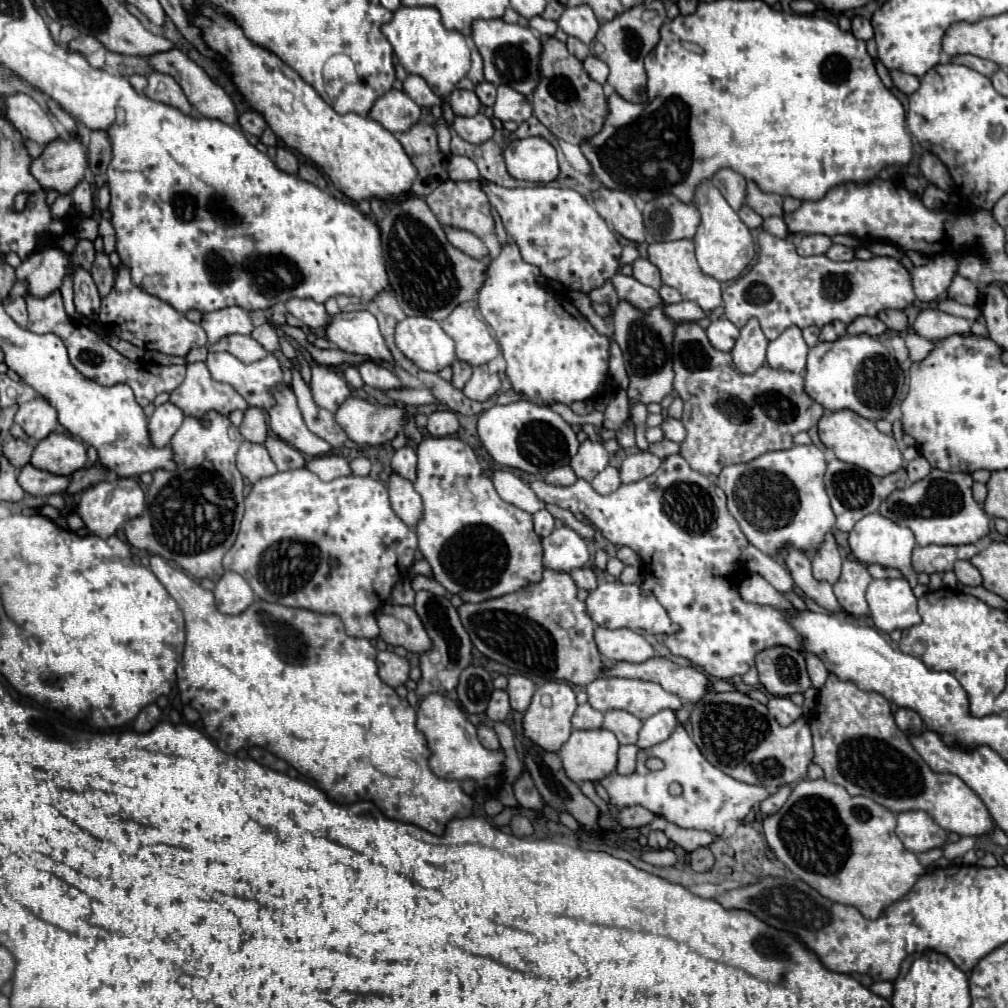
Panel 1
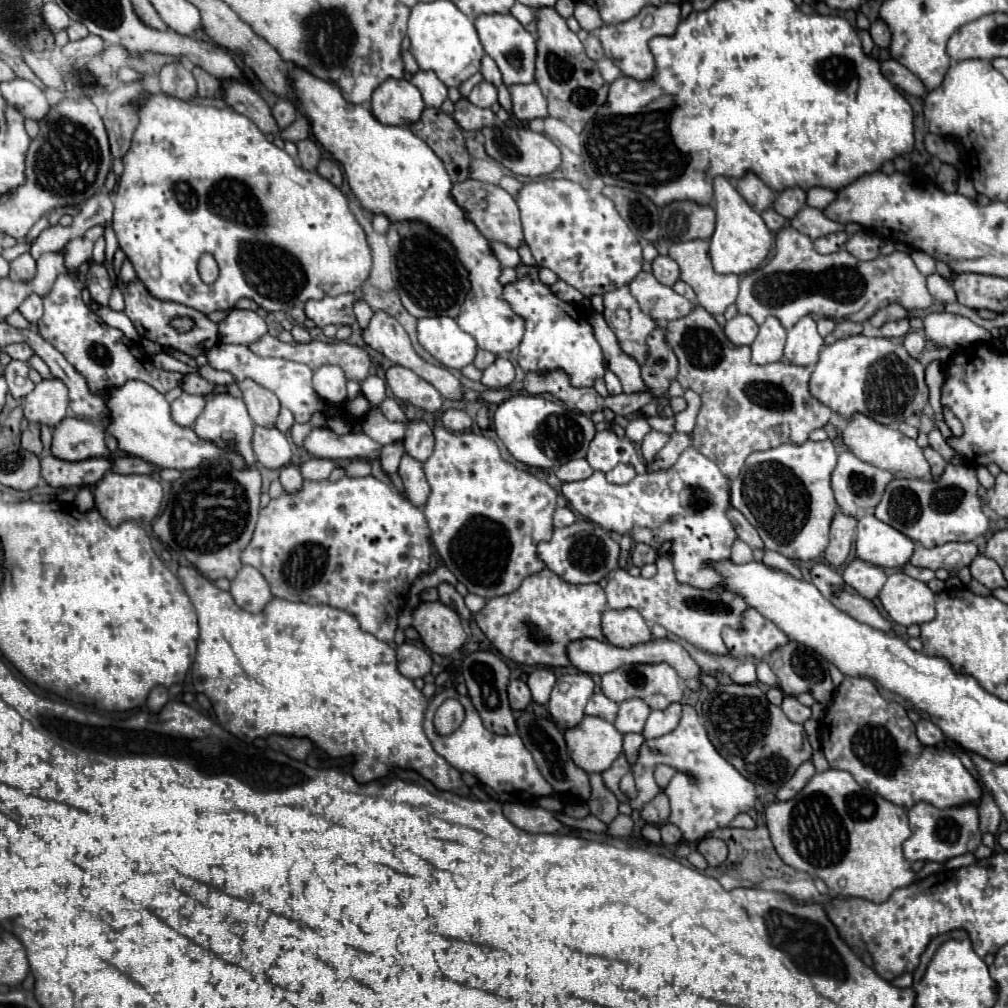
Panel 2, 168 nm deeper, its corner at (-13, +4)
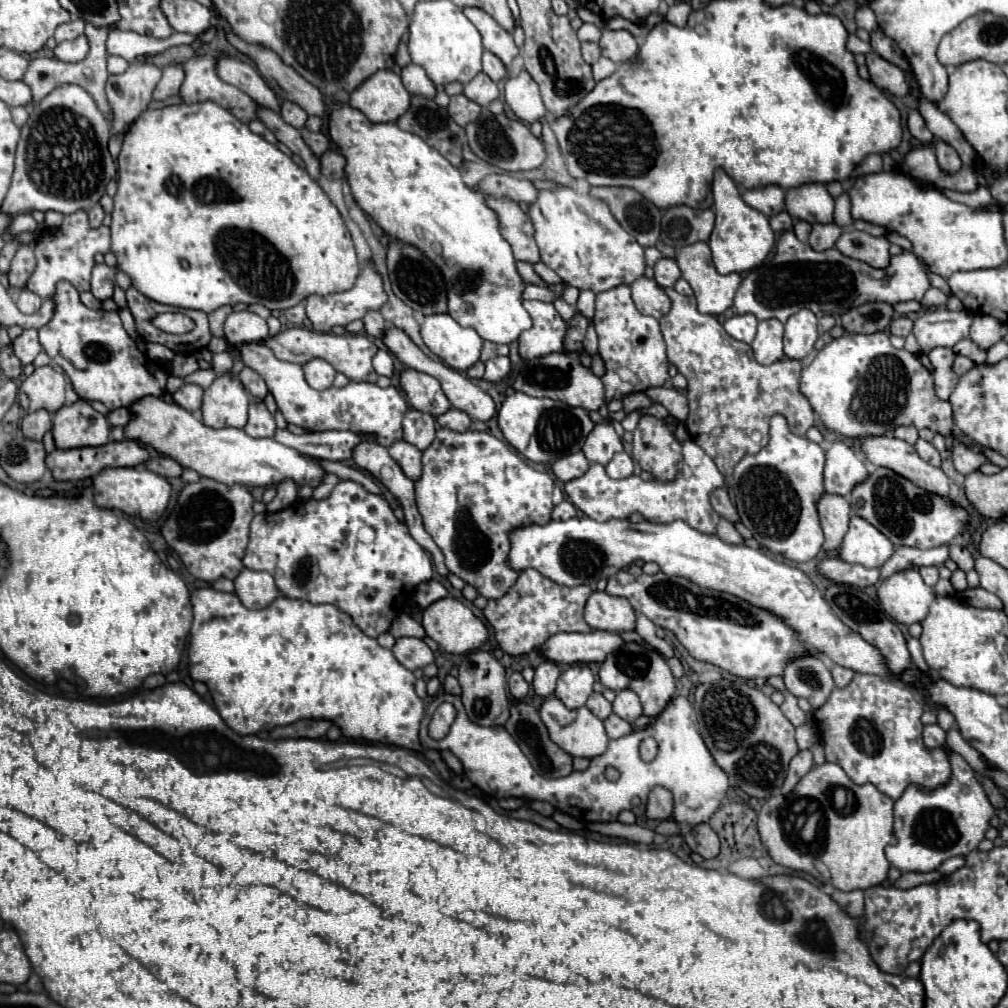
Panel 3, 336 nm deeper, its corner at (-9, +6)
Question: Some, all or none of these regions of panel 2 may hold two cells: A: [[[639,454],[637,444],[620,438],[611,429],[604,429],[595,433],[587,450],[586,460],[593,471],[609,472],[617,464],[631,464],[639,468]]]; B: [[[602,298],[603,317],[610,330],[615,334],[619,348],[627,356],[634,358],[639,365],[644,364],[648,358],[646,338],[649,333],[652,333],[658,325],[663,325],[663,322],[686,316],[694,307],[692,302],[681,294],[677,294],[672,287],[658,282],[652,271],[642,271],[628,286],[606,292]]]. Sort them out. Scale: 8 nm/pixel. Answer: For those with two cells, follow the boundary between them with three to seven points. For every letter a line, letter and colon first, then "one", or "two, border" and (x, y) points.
A: one
B: two, border (628, 286), (628, 290), (638, 306), (658, 324)

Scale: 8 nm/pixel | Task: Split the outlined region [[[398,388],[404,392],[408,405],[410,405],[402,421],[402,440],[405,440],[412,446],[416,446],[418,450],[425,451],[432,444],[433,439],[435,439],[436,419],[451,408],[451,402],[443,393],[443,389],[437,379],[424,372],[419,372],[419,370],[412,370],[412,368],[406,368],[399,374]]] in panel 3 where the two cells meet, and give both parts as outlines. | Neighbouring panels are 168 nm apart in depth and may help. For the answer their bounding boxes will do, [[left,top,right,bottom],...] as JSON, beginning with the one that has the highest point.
[[399,368,451,418],[402,407,436,451]]

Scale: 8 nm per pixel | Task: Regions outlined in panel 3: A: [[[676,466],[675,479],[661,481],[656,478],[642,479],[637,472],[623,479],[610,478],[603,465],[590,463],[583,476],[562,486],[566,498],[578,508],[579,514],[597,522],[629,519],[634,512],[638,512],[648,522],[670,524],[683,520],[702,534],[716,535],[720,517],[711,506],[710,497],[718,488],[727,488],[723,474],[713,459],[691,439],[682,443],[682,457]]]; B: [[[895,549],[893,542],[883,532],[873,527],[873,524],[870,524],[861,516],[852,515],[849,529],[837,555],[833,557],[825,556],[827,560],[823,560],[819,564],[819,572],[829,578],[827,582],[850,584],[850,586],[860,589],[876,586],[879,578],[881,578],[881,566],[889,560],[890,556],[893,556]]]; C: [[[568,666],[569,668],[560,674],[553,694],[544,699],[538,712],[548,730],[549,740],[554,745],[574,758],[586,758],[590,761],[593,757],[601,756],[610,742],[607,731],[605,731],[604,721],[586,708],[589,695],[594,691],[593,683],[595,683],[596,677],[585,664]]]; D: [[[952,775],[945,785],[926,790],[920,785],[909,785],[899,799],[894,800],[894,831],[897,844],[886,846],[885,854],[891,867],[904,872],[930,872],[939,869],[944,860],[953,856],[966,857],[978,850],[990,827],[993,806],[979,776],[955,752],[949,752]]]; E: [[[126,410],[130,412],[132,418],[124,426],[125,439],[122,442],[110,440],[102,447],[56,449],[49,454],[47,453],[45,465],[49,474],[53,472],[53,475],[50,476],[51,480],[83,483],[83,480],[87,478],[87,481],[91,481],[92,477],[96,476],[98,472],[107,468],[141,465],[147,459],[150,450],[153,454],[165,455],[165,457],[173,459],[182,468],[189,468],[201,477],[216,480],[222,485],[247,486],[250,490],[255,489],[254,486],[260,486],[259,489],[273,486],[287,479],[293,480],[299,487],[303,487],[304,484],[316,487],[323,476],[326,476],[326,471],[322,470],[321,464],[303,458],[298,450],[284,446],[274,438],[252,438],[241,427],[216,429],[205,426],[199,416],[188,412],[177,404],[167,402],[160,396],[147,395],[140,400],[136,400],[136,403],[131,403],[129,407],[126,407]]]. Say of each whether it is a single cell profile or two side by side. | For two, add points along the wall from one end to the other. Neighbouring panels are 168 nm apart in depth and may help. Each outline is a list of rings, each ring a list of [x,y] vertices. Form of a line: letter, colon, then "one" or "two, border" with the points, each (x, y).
A: one
B: two, border (836, 556), (851, 563), (860, 563), (866, 567), (876, 567), (879, 569)
C: two, border (551, 695), (555, 696), (567, 708), (585, 706)
D: one
E: two, border (125, 439), (138, 440), (145, 444), (149, 450)

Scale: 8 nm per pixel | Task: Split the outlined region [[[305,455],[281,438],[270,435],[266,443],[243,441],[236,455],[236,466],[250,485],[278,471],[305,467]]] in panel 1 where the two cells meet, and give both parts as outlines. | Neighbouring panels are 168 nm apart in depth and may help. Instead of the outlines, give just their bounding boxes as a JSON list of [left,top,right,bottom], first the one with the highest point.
[[263,435,305,471],[236,441,278,485]]

